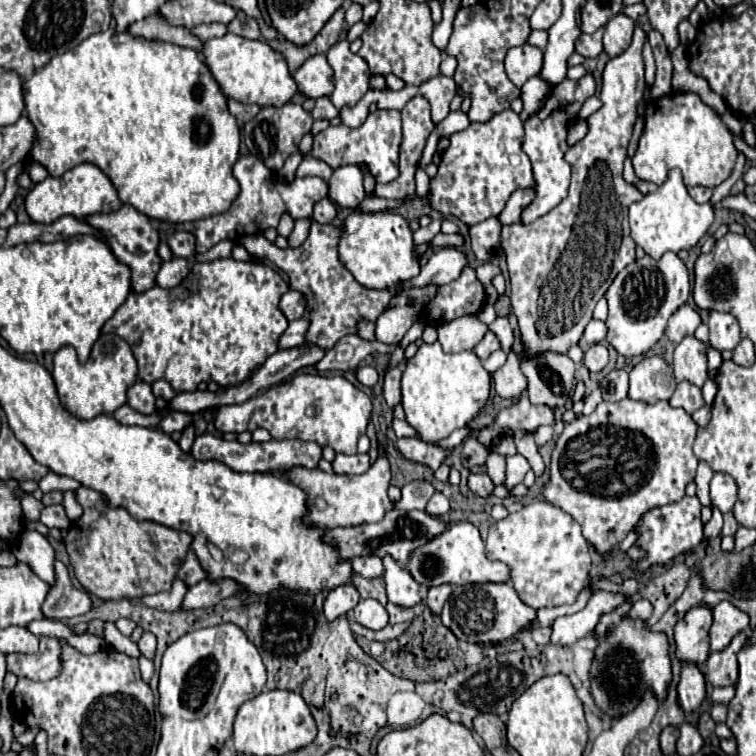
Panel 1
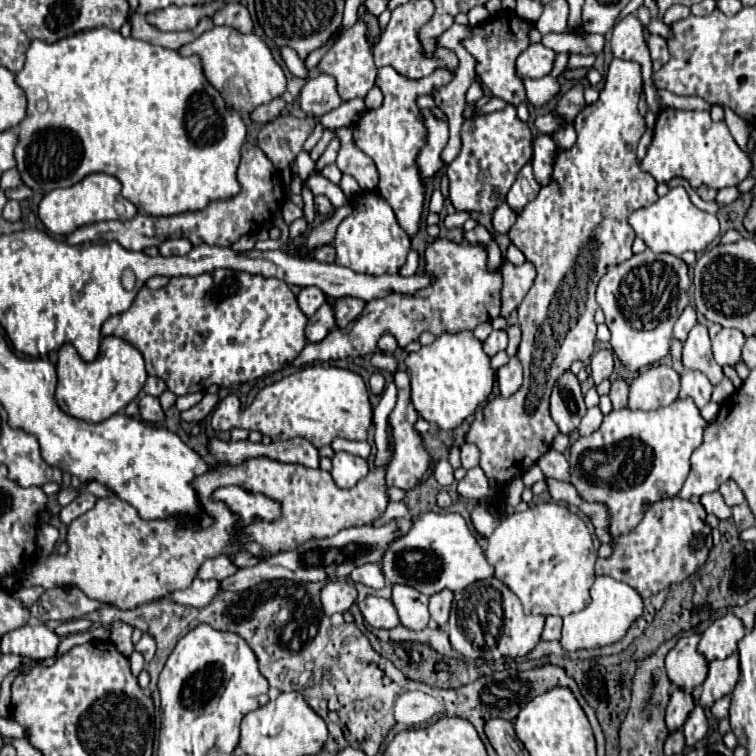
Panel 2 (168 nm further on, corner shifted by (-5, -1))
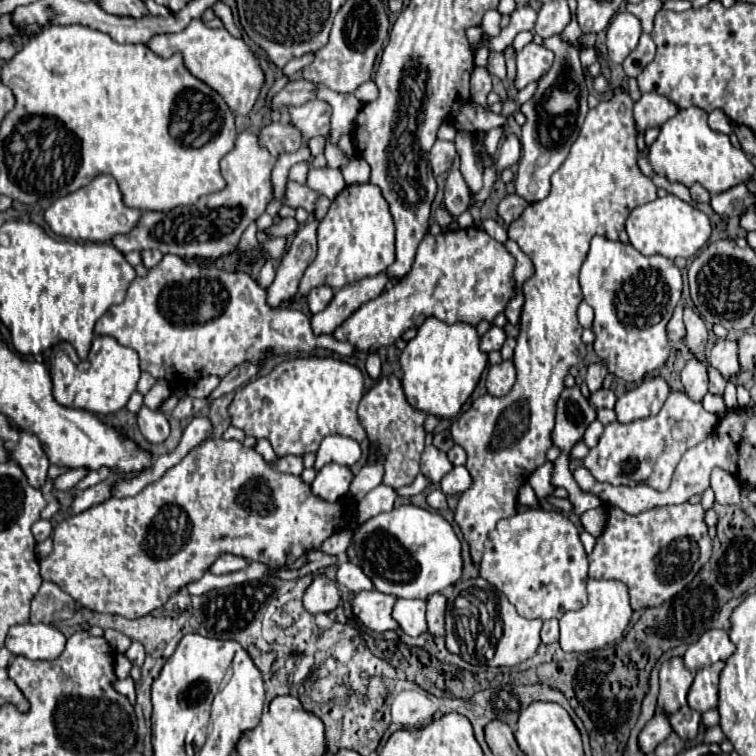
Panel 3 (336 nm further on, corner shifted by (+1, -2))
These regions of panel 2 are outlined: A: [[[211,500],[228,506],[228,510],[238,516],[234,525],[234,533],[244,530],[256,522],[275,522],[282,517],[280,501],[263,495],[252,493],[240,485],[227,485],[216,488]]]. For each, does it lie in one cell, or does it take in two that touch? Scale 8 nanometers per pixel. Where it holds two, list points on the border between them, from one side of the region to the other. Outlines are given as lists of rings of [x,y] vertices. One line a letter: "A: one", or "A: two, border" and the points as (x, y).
A: one

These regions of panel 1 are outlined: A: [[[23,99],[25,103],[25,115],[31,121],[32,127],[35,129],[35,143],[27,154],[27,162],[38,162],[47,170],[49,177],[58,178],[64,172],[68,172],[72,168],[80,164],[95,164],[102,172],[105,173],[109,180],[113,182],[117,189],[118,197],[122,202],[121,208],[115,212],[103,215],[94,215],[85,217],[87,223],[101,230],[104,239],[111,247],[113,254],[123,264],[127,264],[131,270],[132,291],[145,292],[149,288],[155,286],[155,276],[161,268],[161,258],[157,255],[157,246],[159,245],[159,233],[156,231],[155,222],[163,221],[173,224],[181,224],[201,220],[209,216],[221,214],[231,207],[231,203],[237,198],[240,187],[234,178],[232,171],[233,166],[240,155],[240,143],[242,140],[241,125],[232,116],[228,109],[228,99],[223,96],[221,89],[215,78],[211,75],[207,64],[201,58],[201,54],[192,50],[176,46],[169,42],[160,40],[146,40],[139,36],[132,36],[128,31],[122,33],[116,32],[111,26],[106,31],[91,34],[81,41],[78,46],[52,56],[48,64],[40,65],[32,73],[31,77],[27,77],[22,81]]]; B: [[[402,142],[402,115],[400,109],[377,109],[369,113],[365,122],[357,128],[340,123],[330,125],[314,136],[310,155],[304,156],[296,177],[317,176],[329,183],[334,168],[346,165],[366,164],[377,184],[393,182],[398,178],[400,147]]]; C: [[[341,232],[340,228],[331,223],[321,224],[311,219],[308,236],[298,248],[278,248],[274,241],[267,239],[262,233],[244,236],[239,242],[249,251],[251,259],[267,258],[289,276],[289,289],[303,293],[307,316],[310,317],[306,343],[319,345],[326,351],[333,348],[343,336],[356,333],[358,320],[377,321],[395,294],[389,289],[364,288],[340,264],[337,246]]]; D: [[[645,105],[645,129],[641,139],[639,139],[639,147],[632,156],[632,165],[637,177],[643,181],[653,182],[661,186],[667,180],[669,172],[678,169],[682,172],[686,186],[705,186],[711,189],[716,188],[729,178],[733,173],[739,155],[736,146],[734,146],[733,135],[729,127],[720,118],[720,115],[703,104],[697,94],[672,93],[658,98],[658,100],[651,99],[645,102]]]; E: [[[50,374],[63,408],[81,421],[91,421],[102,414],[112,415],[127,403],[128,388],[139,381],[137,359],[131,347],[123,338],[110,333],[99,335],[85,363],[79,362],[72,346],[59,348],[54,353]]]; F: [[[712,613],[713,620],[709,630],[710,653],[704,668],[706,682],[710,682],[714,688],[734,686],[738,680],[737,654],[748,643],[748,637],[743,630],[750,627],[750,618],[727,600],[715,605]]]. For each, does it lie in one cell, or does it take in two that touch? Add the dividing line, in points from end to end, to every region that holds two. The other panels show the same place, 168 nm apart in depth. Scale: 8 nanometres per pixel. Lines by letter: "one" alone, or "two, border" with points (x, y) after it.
A: two, border (122, 205), (129, 203), (154, 222)
B: two, border (309, 155), (322, 159), (332, 169)
C: one
D: one
E: one
F: two, border (743, 632), (740, 631), (722, 649), (710, 652)

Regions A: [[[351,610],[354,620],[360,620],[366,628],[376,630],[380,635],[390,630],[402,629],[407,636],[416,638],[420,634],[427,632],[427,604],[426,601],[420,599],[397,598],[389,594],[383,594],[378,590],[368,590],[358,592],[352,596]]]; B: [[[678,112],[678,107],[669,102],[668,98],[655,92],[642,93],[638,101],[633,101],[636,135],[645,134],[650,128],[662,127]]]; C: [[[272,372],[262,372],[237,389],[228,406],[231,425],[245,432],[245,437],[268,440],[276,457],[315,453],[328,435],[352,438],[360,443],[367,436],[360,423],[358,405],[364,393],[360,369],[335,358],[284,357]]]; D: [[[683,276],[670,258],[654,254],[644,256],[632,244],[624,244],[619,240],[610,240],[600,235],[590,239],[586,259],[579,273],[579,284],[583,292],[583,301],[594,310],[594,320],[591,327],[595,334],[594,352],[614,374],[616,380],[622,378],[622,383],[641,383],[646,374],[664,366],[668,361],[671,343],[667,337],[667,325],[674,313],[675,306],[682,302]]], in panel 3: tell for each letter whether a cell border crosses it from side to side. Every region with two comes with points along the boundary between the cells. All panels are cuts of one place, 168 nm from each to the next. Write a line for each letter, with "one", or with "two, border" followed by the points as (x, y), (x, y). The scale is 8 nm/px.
A: two, border (397, 598), (391, 609), (391, 617), (399, 628)
B: one
C: one
D: one

